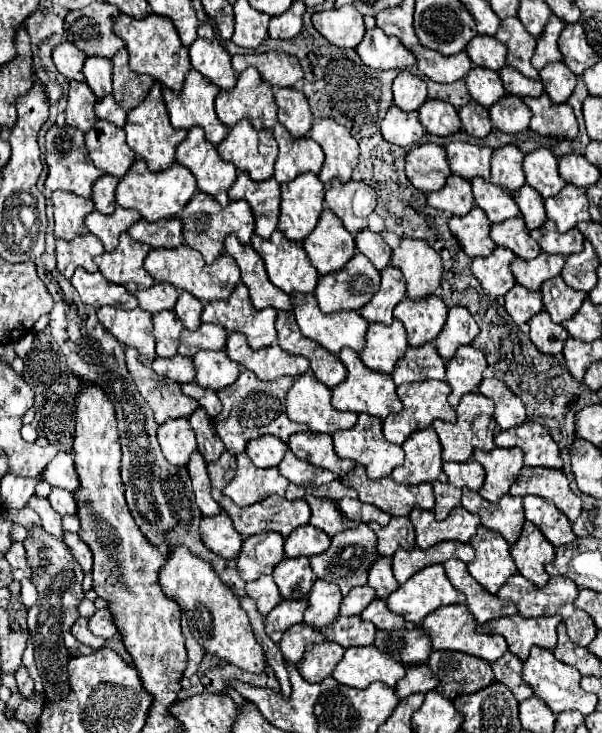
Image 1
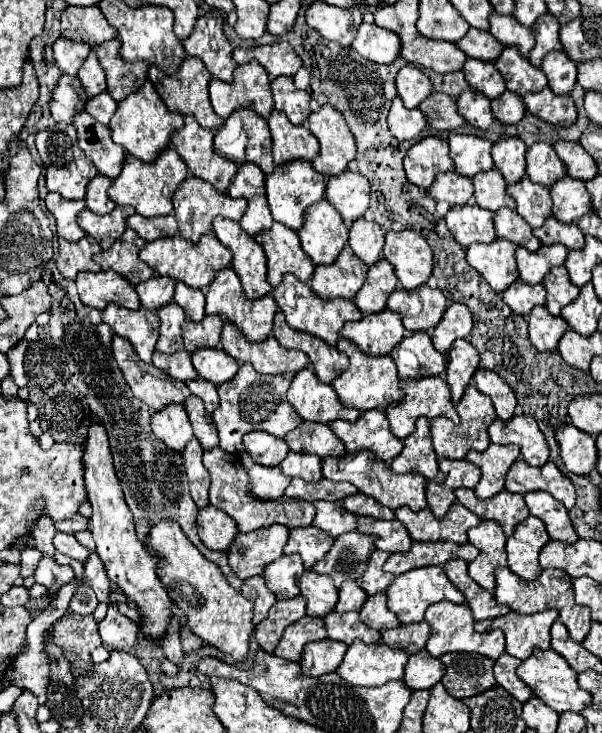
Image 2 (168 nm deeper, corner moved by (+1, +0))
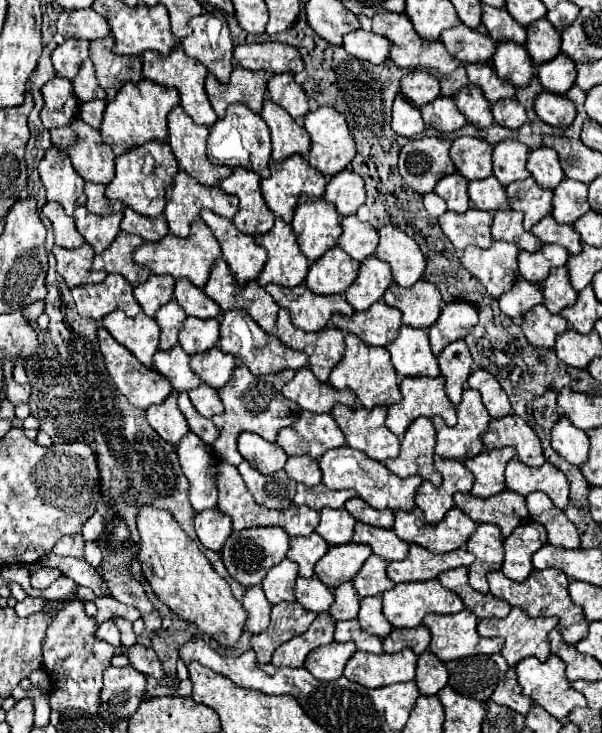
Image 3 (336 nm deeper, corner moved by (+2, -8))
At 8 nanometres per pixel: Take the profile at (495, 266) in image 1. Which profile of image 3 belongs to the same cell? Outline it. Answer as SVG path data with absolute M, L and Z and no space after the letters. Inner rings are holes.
M494 241L488 249L466 247L460 261L486 287L488 295L498 299L516 283L516 257L518 247L512 243Z

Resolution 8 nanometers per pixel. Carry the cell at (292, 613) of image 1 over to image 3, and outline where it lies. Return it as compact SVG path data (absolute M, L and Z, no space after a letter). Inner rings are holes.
M298 601L280 603L272 607L272 621L266 631L252 637L252 649L256 651L258 663L270 663L274 649L288 639L304 633L314 621L314 613L306 611Z

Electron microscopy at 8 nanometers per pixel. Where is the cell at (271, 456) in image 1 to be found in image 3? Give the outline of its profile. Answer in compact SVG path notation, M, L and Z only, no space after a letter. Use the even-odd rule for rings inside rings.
M256 433L240 435L238 451L254 469L262 471L264 475L272 475L274 471L280 471L288 459L282 447L260 439L260 435Z

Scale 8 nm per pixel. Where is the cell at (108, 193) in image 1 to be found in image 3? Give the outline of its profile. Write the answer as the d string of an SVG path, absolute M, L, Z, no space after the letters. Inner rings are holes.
M86 183L84 185L84 193L88 197L86 201L86 209L94 215L110 215L110 213L118 212L124 209L121 201L108 201L104 195L104 185L96 185L96 183Z

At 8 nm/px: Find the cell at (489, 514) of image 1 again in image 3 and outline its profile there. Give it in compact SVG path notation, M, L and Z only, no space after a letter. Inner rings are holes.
M502 491L488 499L480 499L474 495L454 495L454 503L476 523L494 523L502 529L502 537L506 539L516 527L530 521L526 499L522 495L514 495L514 491Z

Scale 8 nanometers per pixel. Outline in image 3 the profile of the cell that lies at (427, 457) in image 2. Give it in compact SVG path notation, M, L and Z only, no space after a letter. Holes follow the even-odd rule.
M420 417L404 433L400 455L384 465L398 477L420 475L432 485L440 485L442 477L434 469L434 445L436 445L434 425L428 417Z

